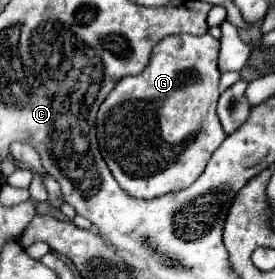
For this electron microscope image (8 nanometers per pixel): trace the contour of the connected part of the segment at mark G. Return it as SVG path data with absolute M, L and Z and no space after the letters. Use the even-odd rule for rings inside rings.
M169 35L153 47L151 61L139 75L127 75L101 103L97 141L101 155L123 191L137 199L189 187L205 169L213 151L225 141L217 119L219 39L205 35Z

